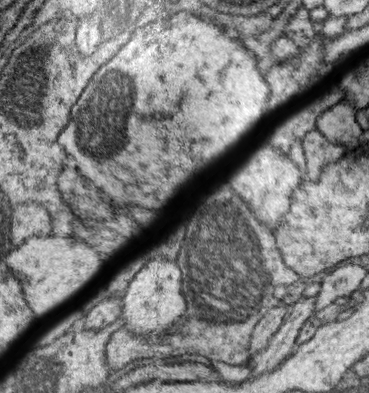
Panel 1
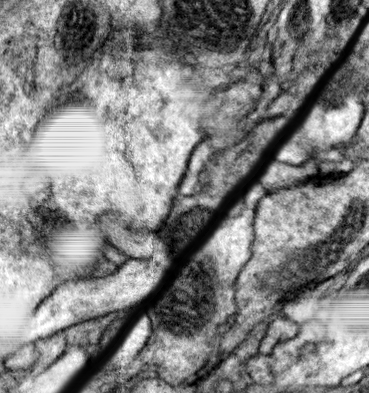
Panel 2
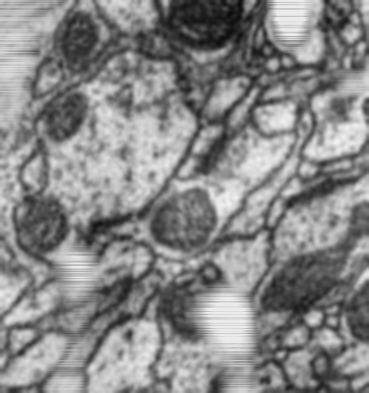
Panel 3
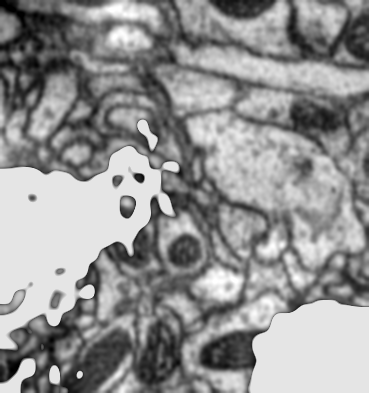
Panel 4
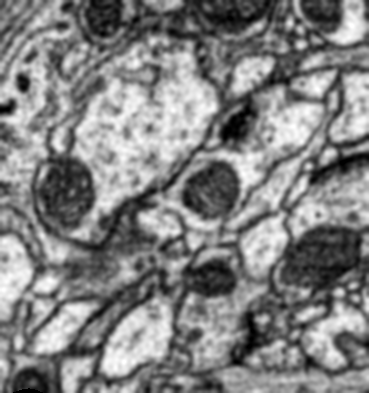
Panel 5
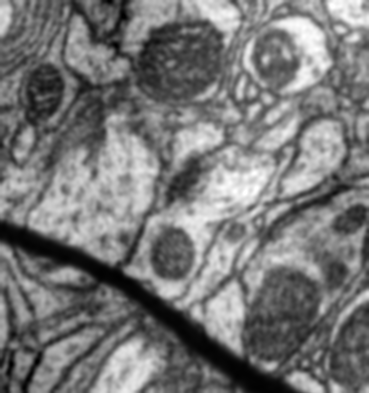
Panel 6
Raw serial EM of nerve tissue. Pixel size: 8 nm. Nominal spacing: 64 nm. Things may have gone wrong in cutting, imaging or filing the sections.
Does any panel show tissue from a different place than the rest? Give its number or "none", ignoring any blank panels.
4

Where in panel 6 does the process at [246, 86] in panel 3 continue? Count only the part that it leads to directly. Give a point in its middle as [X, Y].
[187, 143]

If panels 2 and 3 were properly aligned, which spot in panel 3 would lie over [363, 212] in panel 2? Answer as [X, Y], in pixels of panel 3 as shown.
[368, 217]

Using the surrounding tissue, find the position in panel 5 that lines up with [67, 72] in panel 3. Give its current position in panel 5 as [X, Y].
[96, 40]

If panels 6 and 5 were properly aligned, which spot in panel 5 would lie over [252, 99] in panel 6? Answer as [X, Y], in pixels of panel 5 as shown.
[300, 41]

